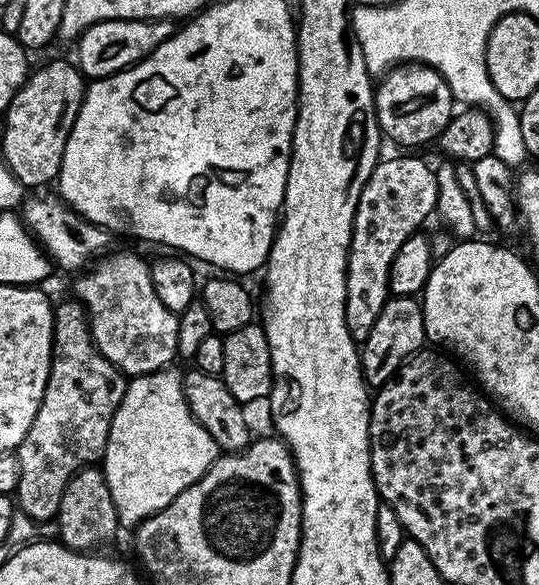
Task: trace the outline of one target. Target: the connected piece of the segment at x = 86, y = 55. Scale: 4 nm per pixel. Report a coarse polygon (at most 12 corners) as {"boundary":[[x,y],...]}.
{"boundary":[[116,18],[76,39],[89,80],[118,74],[170,38],[169,20]]}

